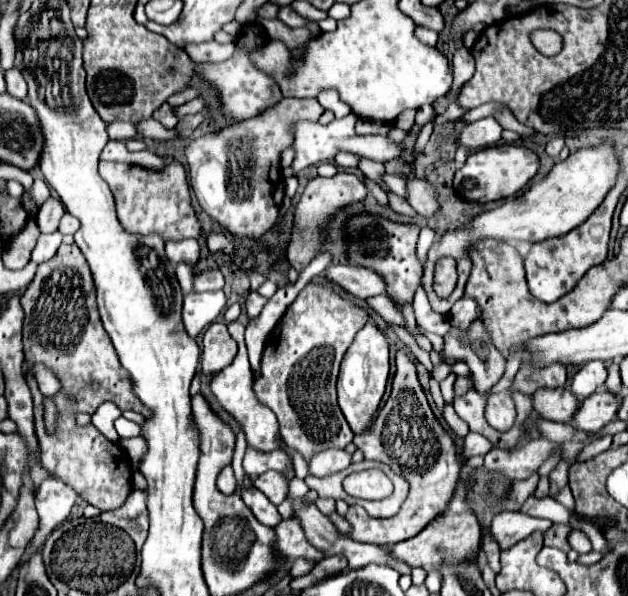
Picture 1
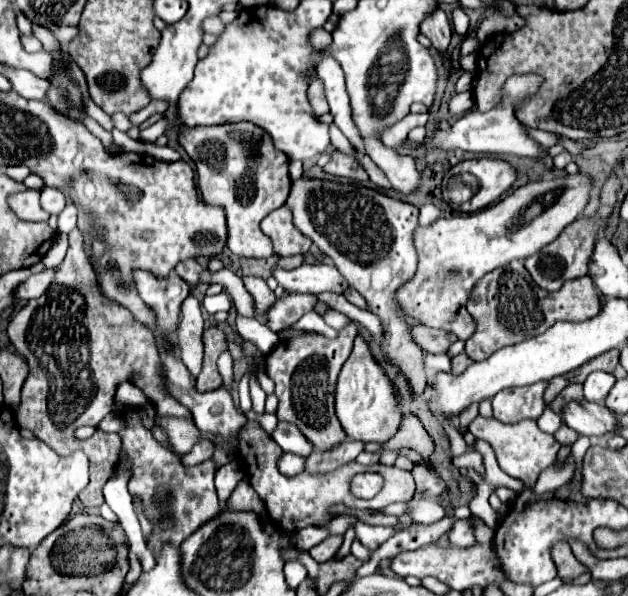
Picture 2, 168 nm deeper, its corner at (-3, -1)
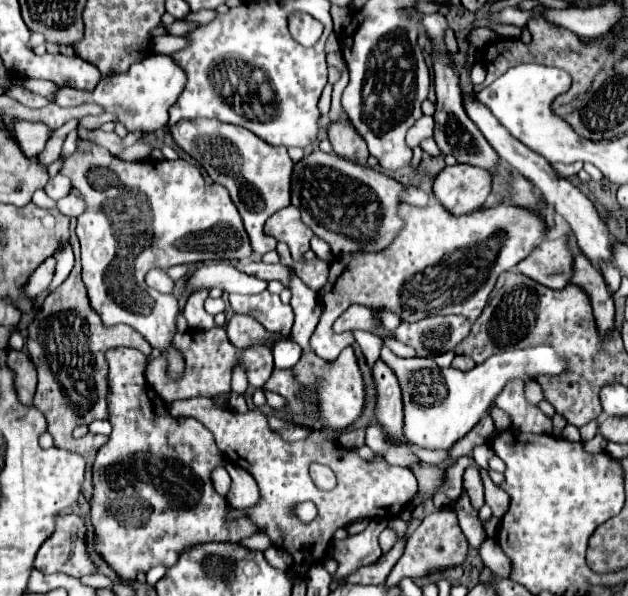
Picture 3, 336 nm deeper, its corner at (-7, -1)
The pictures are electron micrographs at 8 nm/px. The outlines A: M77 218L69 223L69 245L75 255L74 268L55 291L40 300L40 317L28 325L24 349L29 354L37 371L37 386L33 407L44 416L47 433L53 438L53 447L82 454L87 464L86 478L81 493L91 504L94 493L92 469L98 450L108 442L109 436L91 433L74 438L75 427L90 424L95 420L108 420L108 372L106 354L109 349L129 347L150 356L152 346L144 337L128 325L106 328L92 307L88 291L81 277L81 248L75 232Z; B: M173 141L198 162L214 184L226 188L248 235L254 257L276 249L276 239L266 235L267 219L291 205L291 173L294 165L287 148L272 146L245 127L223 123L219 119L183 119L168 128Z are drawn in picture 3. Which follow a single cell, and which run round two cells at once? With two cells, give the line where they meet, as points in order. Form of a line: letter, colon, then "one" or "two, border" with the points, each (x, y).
A: one
B: one

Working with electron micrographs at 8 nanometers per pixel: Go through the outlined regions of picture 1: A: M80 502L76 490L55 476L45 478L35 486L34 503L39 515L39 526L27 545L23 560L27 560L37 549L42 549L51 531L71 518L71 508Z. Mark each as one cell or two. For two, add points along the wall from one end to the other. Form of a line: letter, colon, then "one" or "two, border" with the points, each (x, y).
A: one

